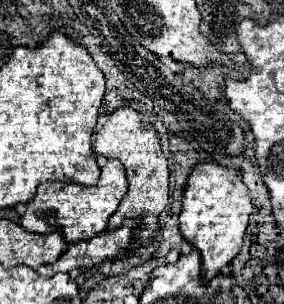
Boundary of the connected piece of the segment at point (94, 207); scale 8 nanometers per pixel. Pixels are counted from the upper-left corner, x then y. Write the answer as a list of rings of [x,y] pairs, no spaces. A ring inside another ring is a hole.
[[[109,159],[101,169],[99,183],[95,187],[85,187],[79,183],[43,183],[39,185],[35,197],[27,203],[27,211],[21,217],[21,225],[34,233],[46,234],[61,230],[67,243],[87,241],[107,227],[107,219],[117,209],[121,197],[127,193],[125,167],[117,159]]]

